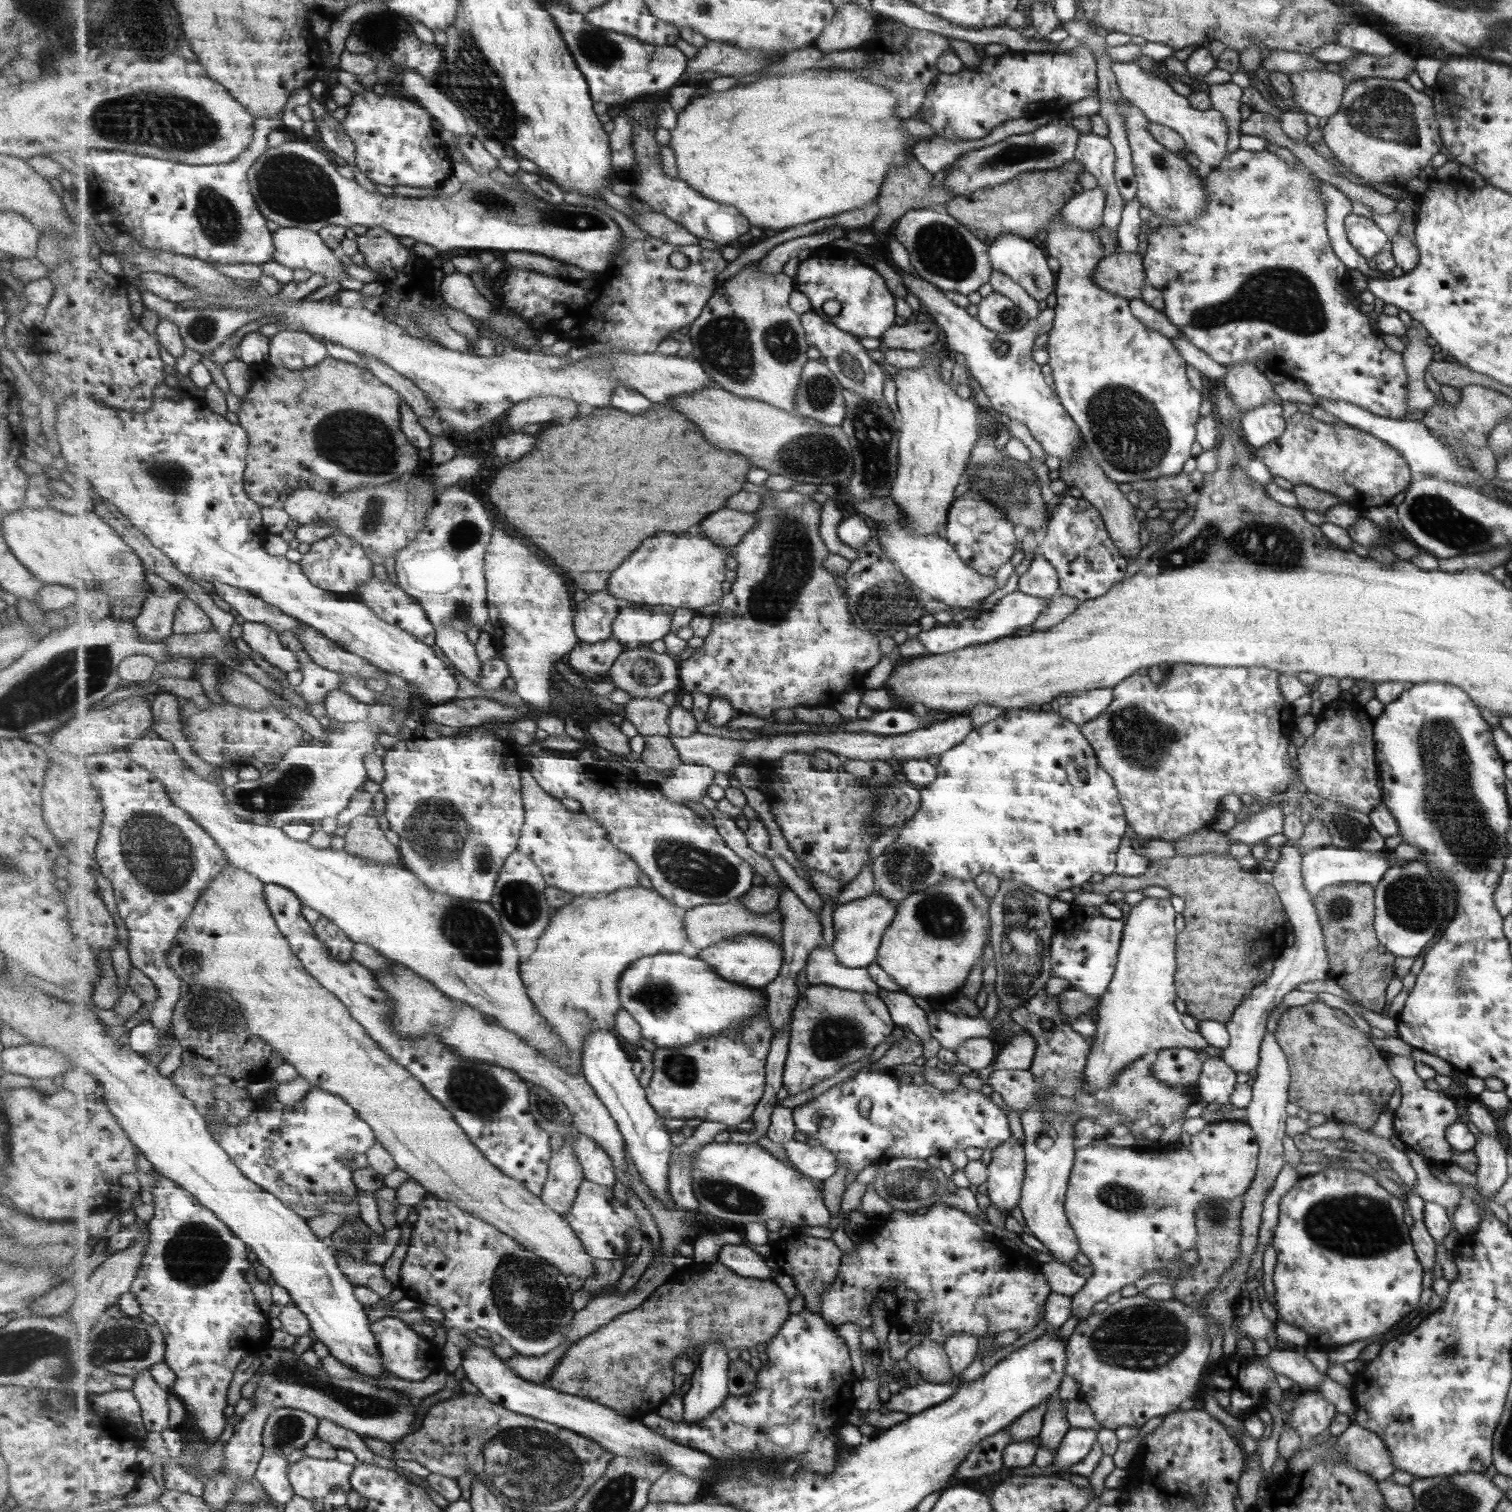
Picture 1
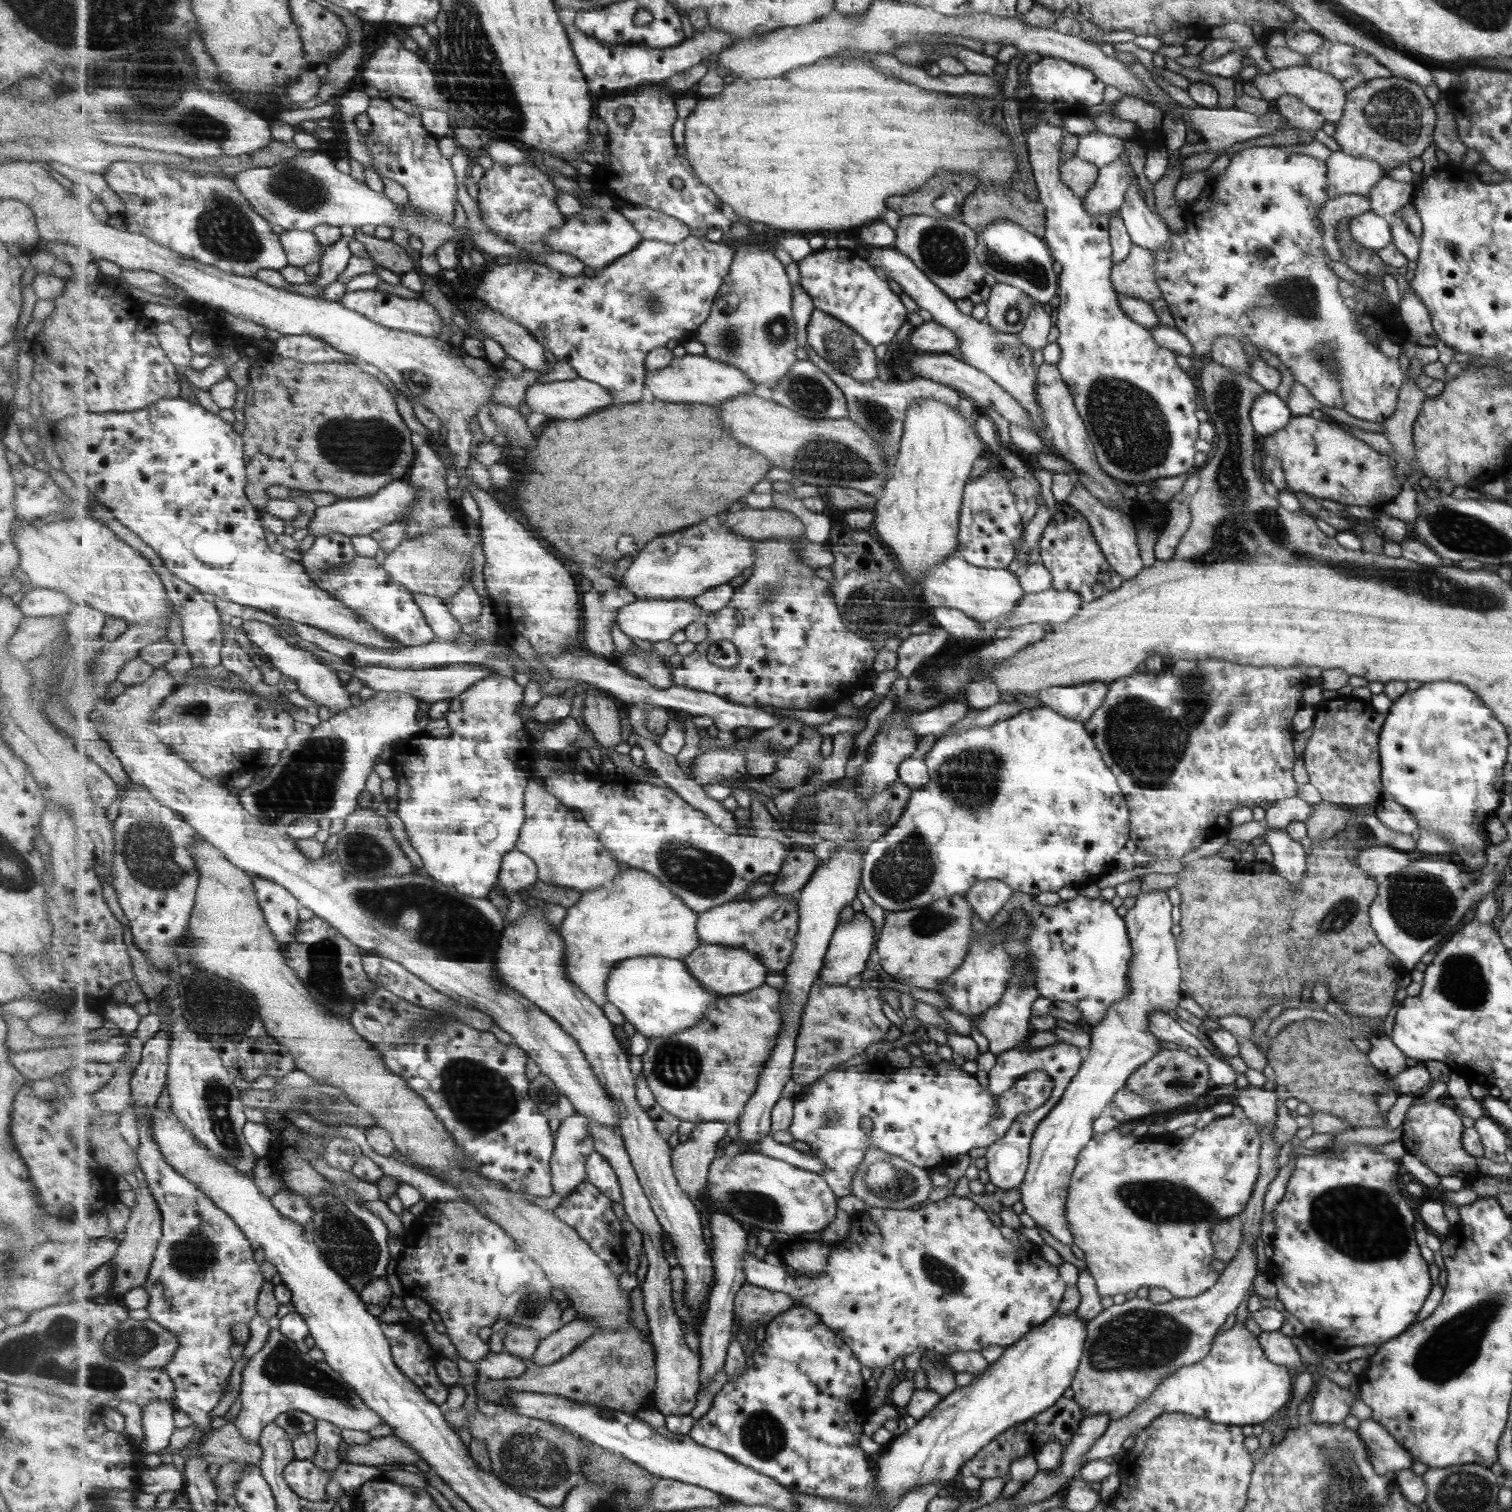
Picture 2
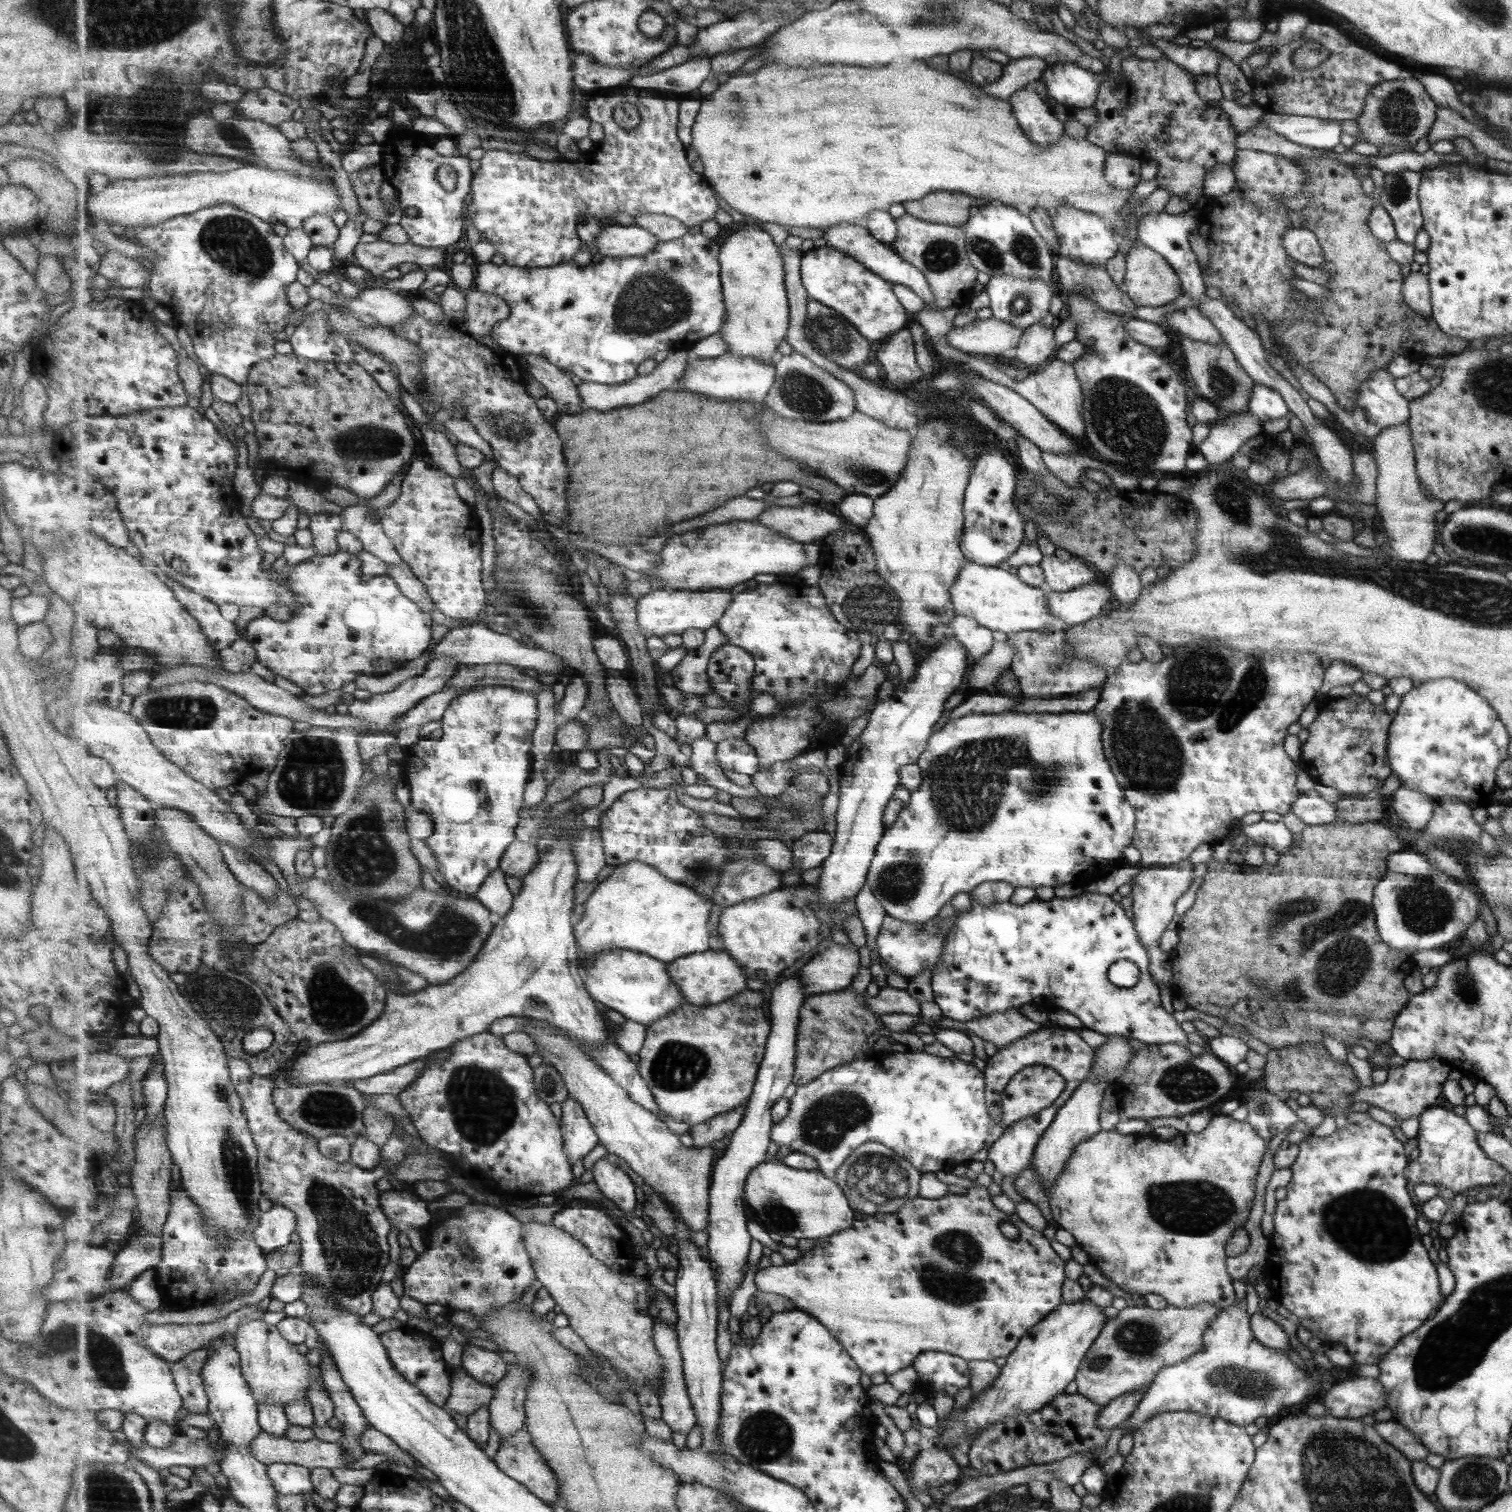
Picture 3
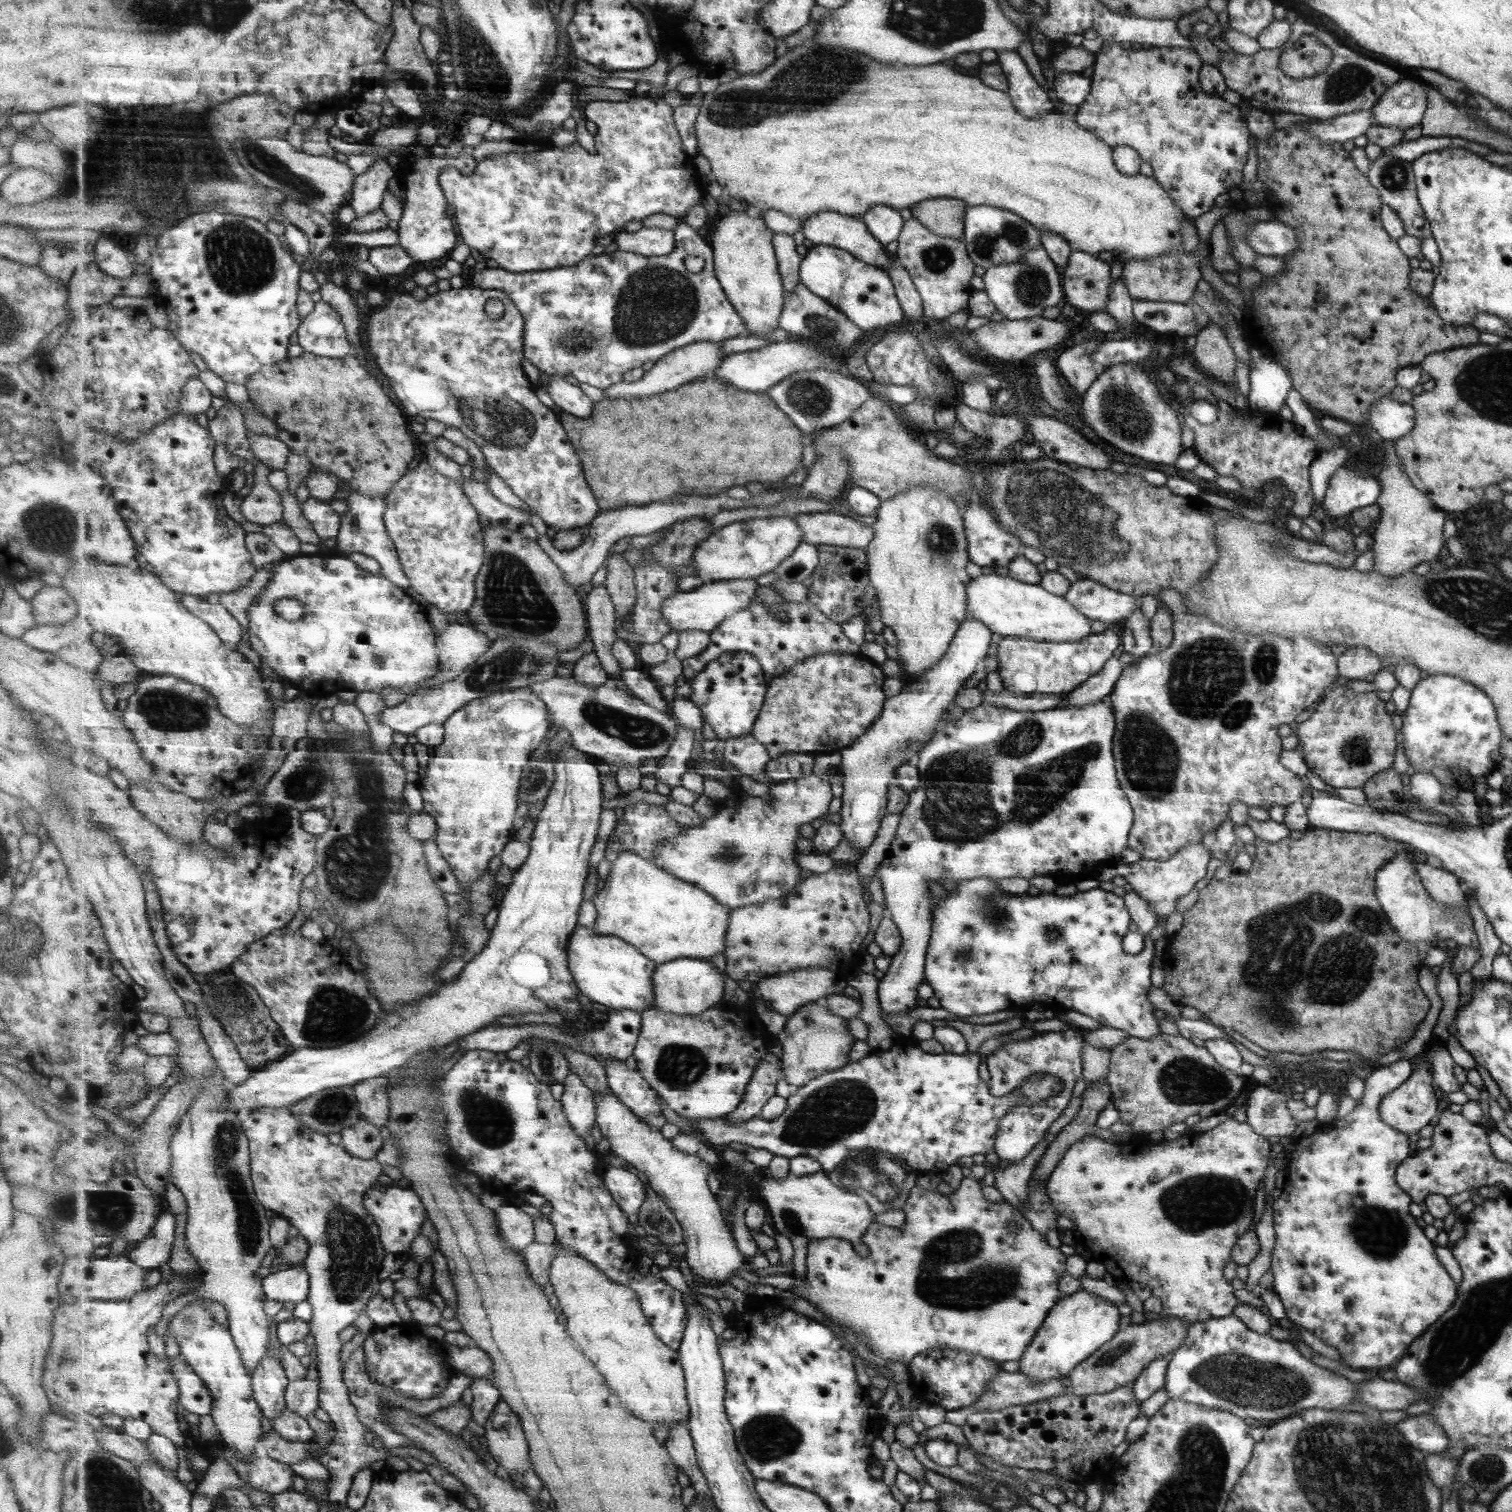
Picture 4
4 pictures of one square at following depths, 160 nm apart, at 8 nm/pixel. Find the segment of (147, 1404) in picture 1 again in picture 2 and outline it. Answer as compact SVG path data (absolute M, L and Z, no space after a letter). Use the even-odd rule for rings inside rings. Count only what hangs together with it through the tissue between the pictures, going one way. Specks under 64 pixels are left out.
M153 1401L148 1407L143 1408L144 1415L144 1431L145 1437L142 1443L138 1446L138 1451L142 1454L151 1454L163 1451L171 1444L171 1436L175 1432L176 1420L174 1418L177 1411L174 1402L169 1401Z

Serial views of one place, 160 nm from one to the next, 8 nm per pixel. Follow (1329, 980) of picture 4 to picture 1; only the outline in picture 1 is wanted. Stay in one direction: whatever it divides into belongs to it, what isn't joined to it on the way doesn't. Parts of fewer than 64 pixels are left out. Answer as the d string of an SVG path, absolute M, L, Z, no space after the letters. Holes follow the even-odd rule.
M1203 852L1195 855L1173 855L1170 858L1153 859L1149 861L1147 870L1141 876L1128 877L1115 874L1114 872L1105 875L1100 882L1093 882L1089 880L1087 883L1083 883L1080 892L1095 892L1095 894L1101 894L1101 896L1108 895L1112 890L1121 890L1121 892L1129 892L1132 890L1141 890L1146 886L1161 886L1165 890L1169 890L1173 896L1179 896L1184 901L1184 909L1181 913L1181 917L1184 920L1184 928L1181 932L1176 933L1176 939L1174 940L1175 948L1175 961L1176 970L1174 974L1174 982L1176 987L1176 994L1179 999L1183 1000L1187 1015L1195 1018L1195 1020L1210 1020L1221 1024L1225 1024L1232 1015L1232 1012L1239 1004L1239 1000L1245 990L1251 991L1254 987L1251 982L1253 979L1261 979L1258 976L1261 968L1261 963L1267 959L1275 959L1279 955L1280 949L1283 948L1285 935L1288 934L1285 926L1289 924L1287 915L1285 915L1282 904L1280 903L1279 897L1276 895L1276 889L1271 884L1261 884L1257 882L1254 876L1251 876L1249 872L1243 872L1241 866L1237 863L1237 860L1233 860L1233 857L1229 853L1215 854L1213 852ZM1361 883L1361 886L1341 886L1340 884L1327 886L1314 898L1313 906L1317 913L1317 924L1321 926L1329 963L1327 978L1336 982L1342 990L1346 990L1365 1010L1379 1014L1379 1010L1385 1004L1385 988L1389 980L1394 977L1392 968L1395 956L1377 940L1375 926L1372 925L1375 919L1373 888L1365 883Z

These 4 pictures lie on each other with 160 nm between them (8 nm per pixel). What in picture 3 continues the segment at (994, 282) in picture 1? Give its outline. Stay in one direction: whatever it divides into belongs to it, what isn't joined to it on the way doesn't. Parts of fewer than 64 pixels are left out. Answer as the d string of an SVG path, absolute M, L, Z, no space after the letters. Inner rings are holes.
M1030 324L1022 330L1014 346L1015 358L1027 367L1037 370L1047 364L1046 358L1055 350L1053 330L1043 324Z

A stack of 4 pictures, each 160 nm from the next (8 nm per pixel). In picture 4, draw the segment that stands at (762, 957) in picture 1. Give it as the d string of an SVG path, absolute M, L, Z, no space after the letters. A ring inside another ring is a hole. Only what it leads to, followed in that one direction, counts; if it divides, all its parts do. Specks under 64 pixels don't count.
M687 958L658 965L654 974L656 1008L676 1015L700 1015L721 1003L725 996L725 974L707 959Z

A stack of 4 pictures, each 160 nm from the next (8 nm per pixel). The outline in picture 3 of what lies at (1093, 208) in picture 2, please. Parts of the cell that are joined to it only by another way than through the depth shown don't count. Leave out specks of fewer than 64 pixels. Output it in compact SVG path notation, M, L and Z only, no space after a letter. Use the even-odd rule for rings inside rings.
M1105 152L1104 174L1106 182L1117 191L1133 189L1140 180L1143 161L1127 152Z

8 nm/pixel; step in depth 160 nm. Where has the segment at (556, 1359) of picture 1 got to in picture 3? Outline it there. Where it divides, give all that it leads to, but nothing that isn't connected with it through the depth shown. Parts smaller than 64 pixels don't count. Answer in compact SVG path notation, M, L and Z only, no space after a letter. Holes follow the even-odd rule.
M468 1344L464 1350L463 1368L473 1378L487 1385L497 1385L508 1376L510 1365L501 1353Z

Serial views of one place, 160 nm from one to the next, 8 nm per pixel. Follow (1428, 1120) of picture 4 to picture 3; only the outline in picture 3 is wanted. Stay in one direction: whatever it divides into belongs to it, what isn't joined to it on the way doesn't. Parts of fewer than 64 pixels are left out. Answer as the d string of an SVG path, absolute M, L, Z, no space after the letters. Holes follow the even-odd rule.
M1440 1056L1429 1060L1407 1061L1395 1068L1387 1068L1387 1076L1382 1084L1373 1084L1371 1087L1361 1086L1357 1092L1351 1094L1351 1100L1355 1104L1368 1102L1375 1108L1381 1108L1398 1122L1411 1116L1416 1118L1423 1109L1435 1104L1435 1098L1442 1091L1442 1084L1446 1081L1445 1077L1450 1070L1450 1064Z

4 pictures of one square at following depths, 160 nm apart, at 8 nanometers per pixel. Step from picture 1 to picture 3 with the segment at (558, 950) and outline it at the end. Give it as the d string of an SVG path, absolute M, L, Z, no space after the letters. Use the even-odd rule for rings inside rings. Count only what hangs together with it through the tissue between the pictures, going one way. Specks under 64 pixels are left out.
M632 860L616 866L613 873L598 883L584 904L582 919L574 924L580 960L588 960L606 950L624 948L671 963L693 953L708 951L711 948L709 916L712 904L699 892L671 880L653 865Z

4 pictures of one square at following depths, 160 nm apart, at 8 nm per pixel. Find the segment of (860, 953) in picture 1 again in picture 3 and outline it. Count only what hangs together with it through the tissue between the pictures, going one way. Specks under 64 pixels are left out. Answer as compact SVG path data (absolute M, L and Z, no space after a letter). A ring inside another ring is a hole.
M834 942L824 953L814 955L800 970L795 971L804 984L806 996L849 990L861 970L861 954L855 944Z

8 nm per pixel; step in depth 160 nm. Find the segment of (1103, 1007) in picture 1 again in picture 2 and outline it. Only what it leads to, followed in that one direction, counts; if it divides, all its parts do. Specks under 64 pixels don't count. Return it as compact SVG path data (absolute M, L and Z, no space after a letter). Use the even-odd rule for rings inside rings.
M1152 890L1139 893L1134 906L1124 914L1132 949L1127 974L1128 994L1116 1006L1109 1007L1107 1015L1091 1027L1087 1056L1065 1087L1059 1102L1035 1126L1030 1140L1028 1169L1019 1187L1023 1212L1034 1220L1037 1229L1043 1228L1065 1246L1072 1244L1072 1231L1065 1212L1067 1189L1080 1152L1094 1135L1092 1124L1106 1111L1112 1096L1124 1086L1129 1076L1160 1051L1162 1040L1148 1029L1148 1016L1156 1010L1175 1010L1177 1002L1183 997L1180 992L1179 949L1175 944L1176 937L1171 933L1172 905L1165 892Z

